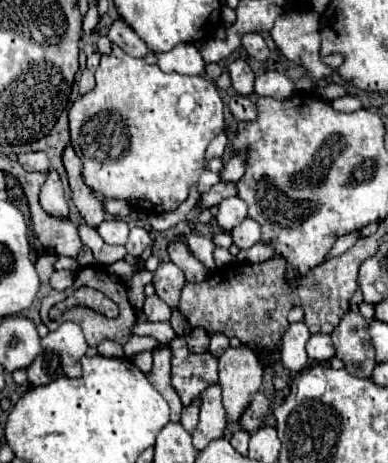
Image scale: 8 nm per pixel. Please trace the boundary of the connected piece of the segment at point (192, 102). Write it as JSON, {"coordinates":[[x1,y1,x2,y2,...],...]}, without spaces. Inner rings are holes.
{"coordinates":[[112,44,112,52,110,54,102,54,100,66,96,68,96,86,94,86,94,90,90,90,88,94,80,96,72,104,68,118,70,118,70,138,72,138,72,146,74,146,76,154,78,154,78,148,80,148,78,158,84,164,82,176,84,176,84,182,86,182,88,188,92,188,96,192,102,192,106,198,128,200,138,210,152,210,152,208,164,206,164,212,170,212,170,210,176,210,188,198,190,186,196,184,198,182,198,176,206,170,204,152,206,152,210,140,224,130,224,102,222,102,222,98,218,94,216,84,212,80,208,80,206,76,182,76,182,74,176,74,176,72,164,74,156,64,148,64,142,58,132,58,122,48,118,48,116,44]]}

